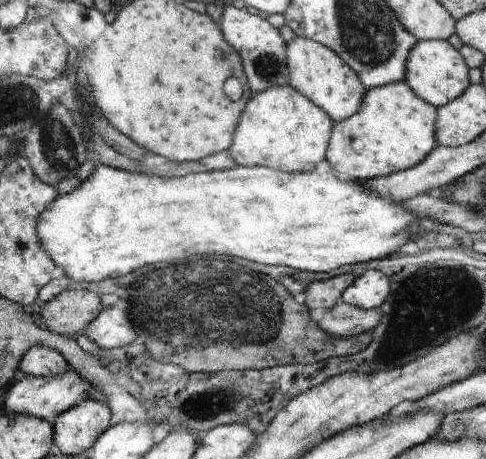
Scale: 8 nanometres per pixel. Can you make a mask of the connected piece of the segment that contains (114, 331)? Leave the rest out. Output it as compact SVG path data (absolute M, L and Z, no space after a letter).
M114 306L102 310L100 316L90 322L81 334L100 348L114 349L134 342L138 332L130 322L128 312L124 308Z

